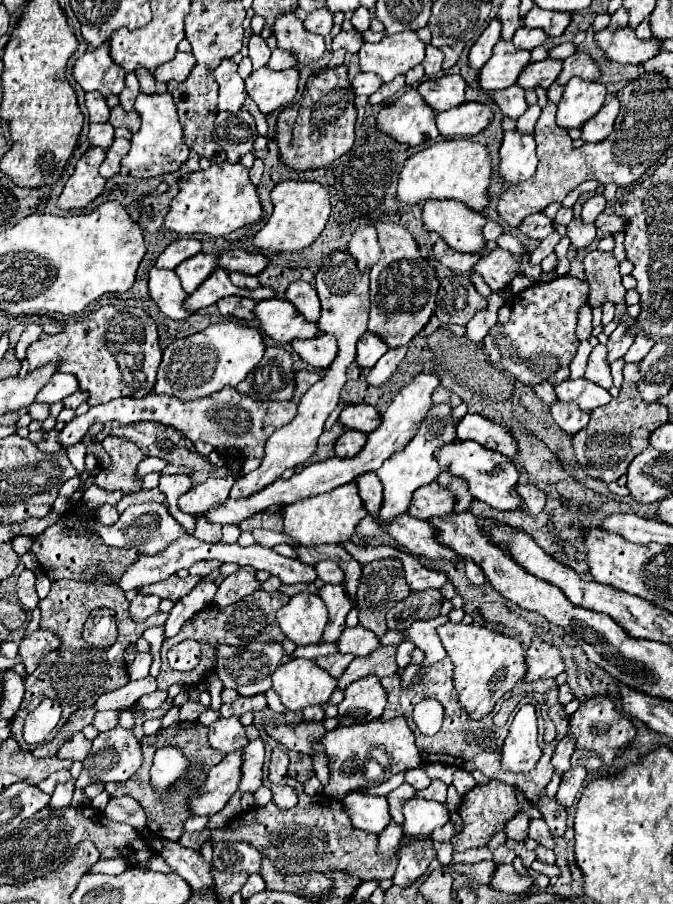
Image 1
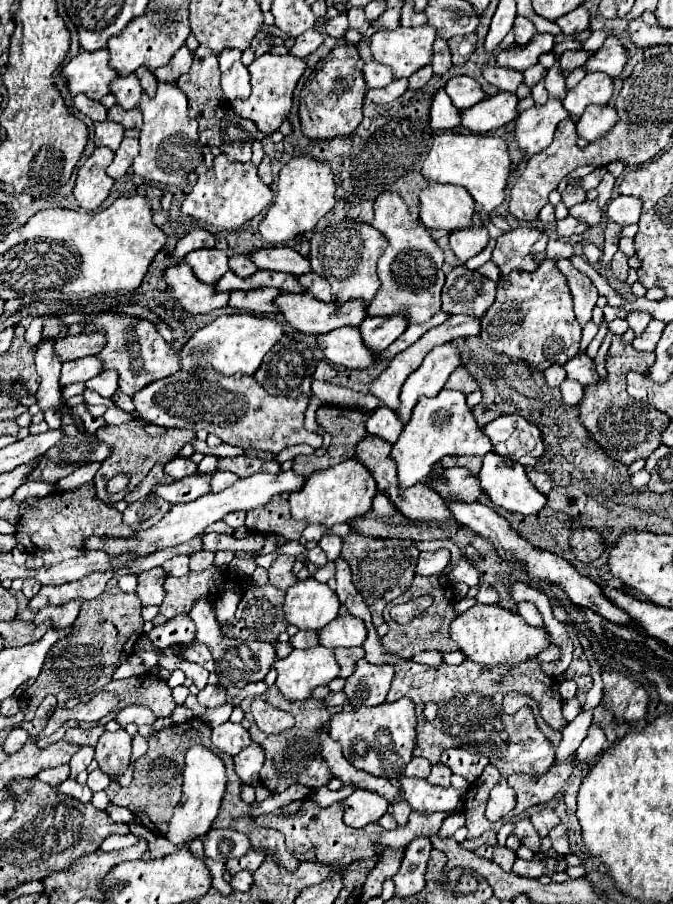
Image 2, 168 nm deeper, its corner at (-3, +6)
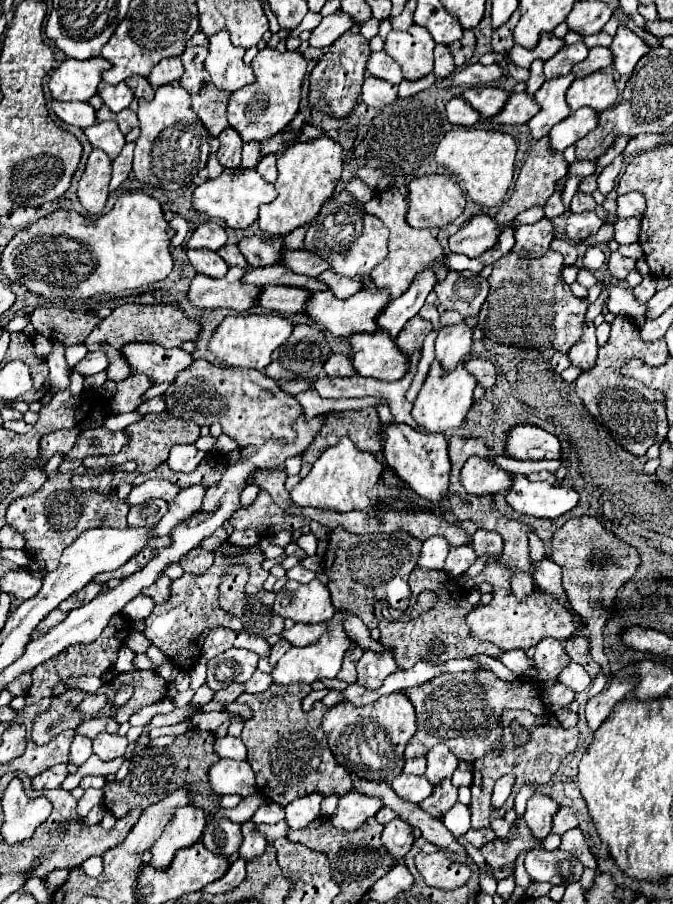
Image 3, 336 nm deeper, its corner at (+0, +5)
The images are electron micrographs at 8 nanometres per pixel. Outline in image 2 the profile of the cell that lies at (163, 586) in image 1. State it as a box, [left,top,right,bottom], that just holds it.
[153,565,243,625]

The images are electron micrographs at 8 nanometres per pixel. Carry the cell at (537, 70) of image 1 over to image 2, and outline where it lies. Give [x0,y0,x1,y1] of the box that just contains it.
[561,51,589,75]

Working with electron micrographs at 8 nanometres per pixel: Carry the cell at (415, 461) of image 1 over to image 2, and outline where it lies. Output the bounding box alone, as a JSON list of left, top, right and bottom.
[391,389,493,487]

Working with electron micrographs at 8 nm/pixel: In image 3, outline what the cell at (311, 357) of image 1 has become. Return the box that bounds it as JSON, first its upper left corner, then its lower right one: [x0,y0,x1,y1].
[348,330,406,380]

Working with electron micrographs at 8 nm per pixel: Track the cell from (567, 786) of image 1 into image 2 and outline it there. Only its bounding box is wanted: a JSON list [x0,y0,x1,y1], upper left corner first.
[573,725,607,765]

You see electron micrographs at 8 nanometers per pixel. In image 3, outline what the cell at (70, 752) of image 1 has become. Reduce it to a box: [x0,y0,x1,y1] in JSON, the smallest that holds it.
[76,718,118,736]

